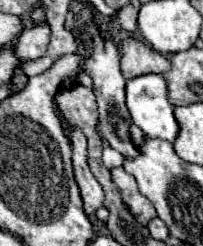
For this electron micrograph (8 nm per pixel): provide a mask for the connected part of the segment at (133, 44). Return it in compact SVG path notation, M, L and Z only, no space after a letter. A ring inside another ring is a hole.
M126 38L122 42L122 74L126 80L142 76L142 74L164 74L170 70L170 60L146 46L136 38Z

